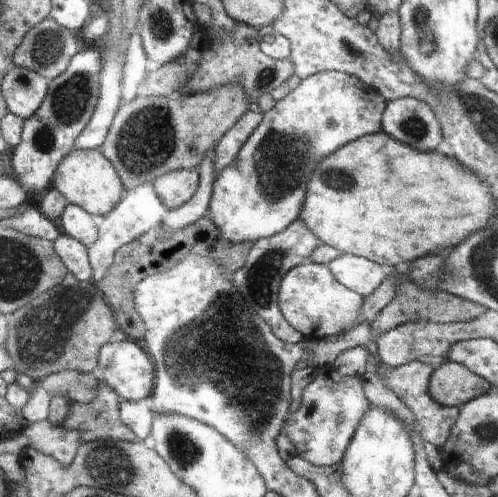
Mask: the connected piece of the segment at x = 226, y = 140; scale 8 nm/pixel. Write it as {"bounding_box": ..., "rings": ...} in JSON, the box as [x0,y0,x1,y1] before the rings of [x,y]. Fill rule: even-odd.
{"bounding_box":[214,111,263,176],"rings":[[[246,111],[238,119],[238,122],[222,136],[220,142],[214,150],[214,166],[216,166],[216,176],[226,168],[236,158],[242,145],[248,140],[248,137],[254,132],[254,129],[260,124],[263,114],[253,111]]]}

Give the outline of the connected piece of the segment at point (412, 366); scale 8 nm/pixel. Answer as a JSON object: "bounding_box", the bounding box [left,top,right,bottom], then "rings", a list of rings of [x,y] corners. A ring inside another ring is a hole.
{"bounding_box":[382,361,459,448],"rings":[[[410,361],[402,366],[382,370],[386,384],[392,388],[392,392],[416,415],[420,424],[421,438],[436,444],[439,448],[444,446],[451,428],[454,426],[459,415],[459,407],[446,407],[438,404],[429,394],[429,381],[435,367],[423,362]]]}

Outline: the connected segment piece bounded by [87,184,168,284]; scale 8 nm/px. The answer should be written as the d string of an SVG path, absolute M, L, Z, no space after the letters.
M142 184L134 190L126 190L126 196L122 198L121 203L118 203L108 215L97 220L97 242L87 249L92 269L91 281L95 284L101 284L102 280L109 275L116 250L130 240L142 236L150 228L159 227L166 212L168 212L168 208L158 200L158 196L150 184Z

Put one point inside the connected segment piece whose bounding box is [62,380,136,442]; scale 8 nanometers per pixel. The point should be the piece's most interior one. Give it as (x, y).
(95, 420)

